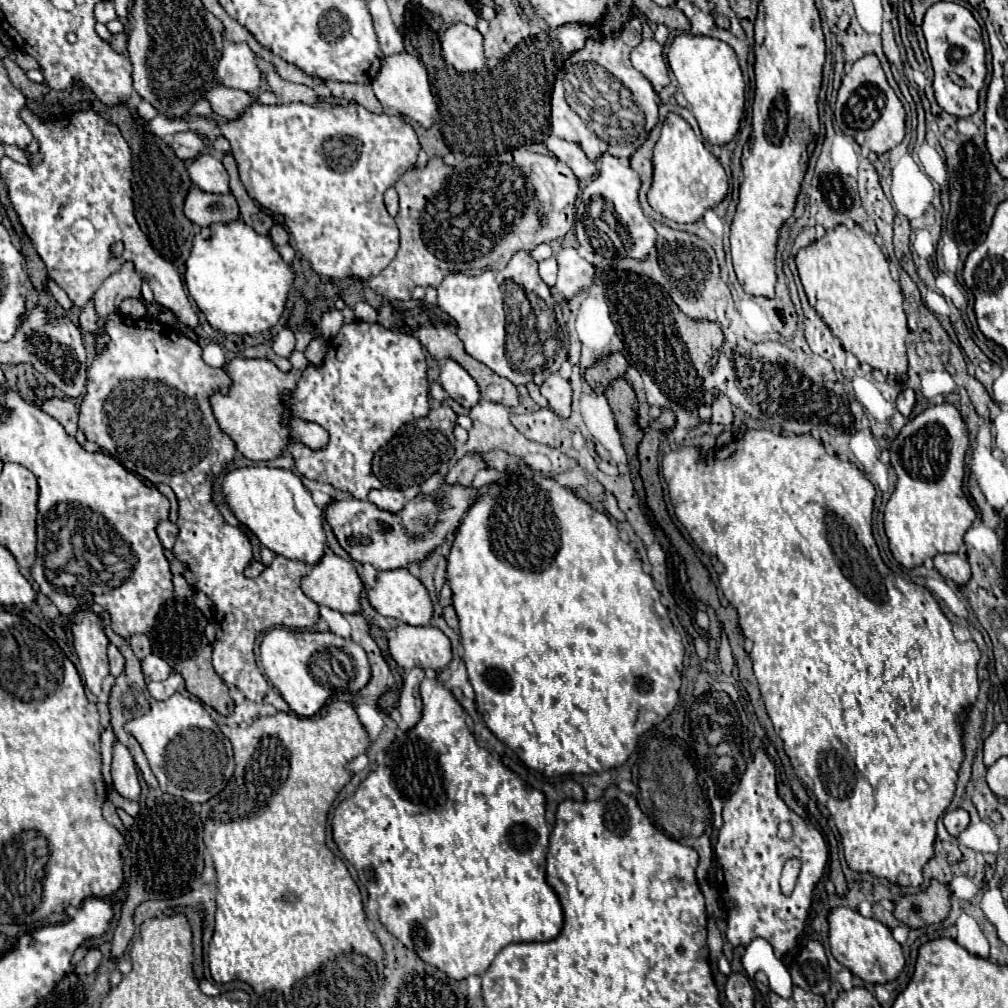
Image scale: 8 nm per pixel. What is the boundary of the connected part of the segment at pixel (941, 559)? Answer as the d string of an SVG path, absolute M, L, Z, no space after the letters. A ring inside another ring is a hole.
M952 552L952 554L936 554L934 556L934 568L948 580L952 580L954 584L966 584L970 578L970 566L968 562Z

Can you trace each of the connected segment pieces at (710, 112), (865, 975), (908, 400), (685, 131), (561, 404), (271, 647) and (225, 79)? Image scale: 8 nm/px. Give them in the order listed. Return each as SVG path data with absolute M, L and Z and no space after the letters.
M682 32L674 36L668 50L668 64L678 80L684 98L702 130L702 136L710 144L726 144L734 138L740 128L740 118L745 107L744 76L736 52L722 40L710 36L694 36Z
M836 906L828 914L830 924L830 952L832 956L846 966L852 974L860 976L870 984L884 984L894 980L904 968L904 954L900 944L892 938L888 926L874 918L864 918L860 912L844 906Z
M906 388L906 390L902 390L900 394L898 394L898 398L896 398L896 408L900 410L900 414L904 414L904 416L910 416L910 412L912 412L912 408L914 408L914 390L912 388Z
M670 112L662 124L660 138L652 150L652 186L648 204L674 222L696 222L708 208L714 208L728 192L728 178L712 152L694 134L692 126L678 114Z
M558 372L552 374L550 378L544 380L544 384L540 386L542 396L548 400L552 412L560 418L568 418L570 416L570 396L572 396L572 388L568 384L568 380L564 380Z
M266 630L260 644L260 664L264 676L298 716L314 716L330 696L338 692L358 692L370 680L370 666L362 646L332 632Z
M226 42L220 64L216 68L218 80L226 88L254 92L262 82L262 74L256 68L254 52L246 44Z

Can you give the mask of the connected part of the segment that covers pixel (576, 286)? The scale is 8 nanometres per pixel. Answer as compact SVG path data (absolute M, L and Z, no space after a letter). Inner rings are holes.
M564 248L554 254L558 262L558 282L556 288L564 298L574 296L580 288L592 284L594 266L586 262L574 248Z

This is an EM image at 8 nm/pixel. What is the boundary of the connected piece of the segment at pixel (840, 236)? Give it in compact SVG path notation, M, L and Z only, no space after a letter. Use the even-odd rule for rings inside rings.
M838 224L836 228L832 228L832 234L824 234L822 240L816 240L814 244L800 248L794 260L808 302L812 304L814 312L828 324L832 334L840 338L844 350L852 352L860 360L860 364L868 364L870 368L880 370L882 374L906 376L908 324L902 308L902 294L900 294L900 286L890 276L890 268L884 252L872 240L872 236L864 232L860 226L848 228L844 224Z

